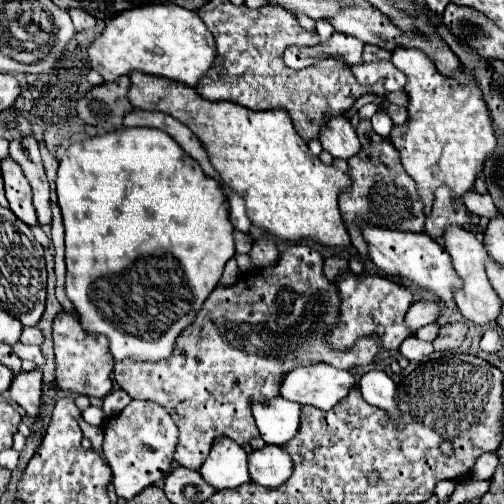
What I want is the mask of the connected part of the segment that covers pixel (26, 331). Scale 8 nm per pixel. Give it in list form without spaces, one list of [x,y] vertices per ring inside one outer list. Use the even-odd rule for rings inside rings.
[[[37,326],[33,328],[23,328],[21,332],[21,338],[19,338],[23,344],[41,344],[43,342],[43,334]]]

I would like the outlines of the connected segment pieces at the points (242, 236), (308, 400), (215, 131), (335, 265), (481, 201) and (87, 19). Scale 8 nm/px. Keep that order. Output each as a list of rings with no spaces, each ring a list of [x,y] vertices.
[[[235,232],[235,246],[237,246],[237,252],[245,252],[245,254],[249,254],[249,252],[251,252],[251,246],[253,246],[253,238],[251,238],[251,234]]]
[[[313,364],[289,372],[279,394],[297,404],[329,410],[349,394],[353,384],[355,378],[347,370],[337,370],[329,364]]]
[[[131,72],[129,102],[141,110],[159,110],[185,124],[199,138],[219,178],[243,196],[249,220],[281,240],[313,238],[325,246],[349,248],[337,198],[351,186],[349,175],[323,164],[297,136],[285,108],[255,112],[235,102],[209,102],[195,88],[161,76]]]
[[[333,256],[333,258],[327,258],[325,260],[325,264],[323,264],[323,276],[333,282],[337,278],[339,270],[347,270],[347,268],[349,268],[349,262],[345,258]]]
[[[473,190],[473,192],[469,192],[469,196],[465,196],[463,202],[465,202],[467,210],[473,214],[481,214],[485,218],[493,218],[497,214],[497,208],[495,208],[495,204],[487,192],[479,194]]]
[[[69,8],[67,12],[69,12],[69,16],[71,16],[71,20],[73,20],[73,24],[75,24],[75,30],[77,30],[77,32],[79,32],[79,30],[87,30],[87,28],[93,28],[93,26],[95,26],[95,18],[93,18],[91,14],[87,14],[87,12],[79,10],[79,8]]]

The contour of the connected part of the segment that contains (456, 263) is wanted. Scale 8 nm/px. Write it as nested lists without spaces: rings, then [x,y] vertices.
[[[449,228],[449,232],[445,232],[443,236],[445,240],[445,250],[449,252],[451,256],[451,264],[457,272],[457,276],[463,280],[463,284],[457,288],[455,292],[455,304],[457,308],[461,310],[461,314],[475,322],[475,324],[489,324],[489,322],[497,322],[495,318],[499,316],[499,310],[501,310],[501,300],[497,296],[497,292],[493,290],[493,286],[489,284],[489,278],[485,274],[485,260],[489,258],[485,246],[475,238],[473,232],[467,232],[465,228]]]

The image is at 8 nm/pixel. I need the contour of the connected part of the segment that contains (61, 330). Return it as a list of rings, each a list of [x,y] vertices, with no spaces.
[[[61,310],[53,320],[53,344],[55,344],[55,386],[65,392],[85,394],[103,398],[111,392],[111,370],[113,356],[109,352],[109,342],[101,334],[85,332],[79,314],[69,314]]]

